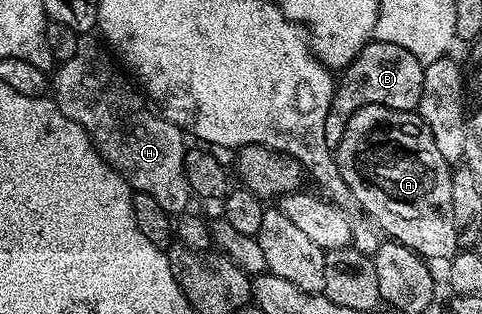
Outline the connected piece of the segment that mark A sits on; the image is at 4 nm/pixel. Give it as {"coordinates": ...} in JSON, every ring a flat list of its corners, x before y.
{"coordinates":[[364,105,356,109,344,129,344,137,340,137,336,145,336,158,348,189,352,189,355,204,371,215,367,216,383,236,395,243,403,243,427,261,449,261,458,254,460,244,452,217,452,167,440,157,440,149,436,149,428,125,424,125,418,114,384,105]]}

